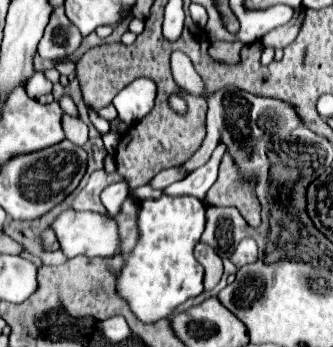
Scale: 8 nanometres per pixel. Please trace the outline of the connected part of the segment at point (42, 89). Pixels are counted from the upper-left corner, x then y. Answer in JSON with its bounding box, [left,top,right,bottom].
[25,72,52,100]

